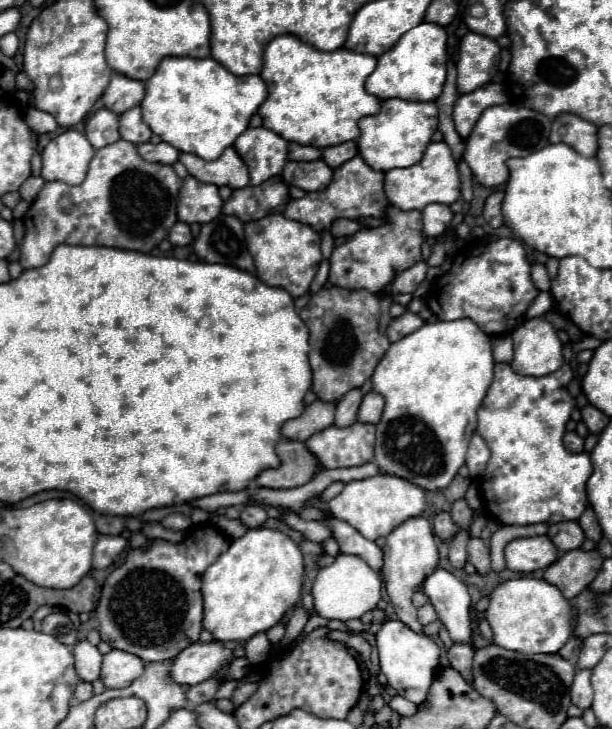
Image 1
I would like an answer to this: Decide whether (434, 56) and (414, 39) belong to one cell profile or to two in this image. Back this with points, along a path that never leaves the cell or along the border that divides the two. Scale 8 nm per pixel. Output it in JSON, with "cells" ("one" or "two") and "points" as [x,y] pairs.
{"cells":"one","points":[[424,54],[424,44]]}

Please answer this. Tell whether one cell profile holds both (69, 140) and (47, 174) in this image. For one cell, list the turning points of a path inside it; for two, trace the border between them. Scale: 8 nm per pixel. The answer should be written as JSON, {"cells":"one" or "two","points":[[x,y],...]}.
{"cells":"one","points":[[64,163]]}

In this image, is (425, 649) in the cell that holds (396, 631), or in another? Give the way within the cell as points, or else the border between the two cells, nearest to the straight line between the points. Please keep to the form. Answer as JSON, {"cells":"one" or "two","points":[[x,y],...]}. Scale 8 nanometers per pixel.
{"cells":"one","points":[[411,649]]}

